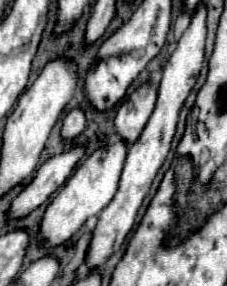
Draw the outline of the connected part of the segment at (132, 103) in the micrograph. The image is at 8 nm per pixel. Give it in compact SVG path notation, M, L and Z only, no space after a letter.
M140 87L132 95L128 95L128 99L120 105L114 119L114 127L118 137L126 145L132 145L140 139L140 133L154 111L154 103L156 103L156 87L150 89Z

